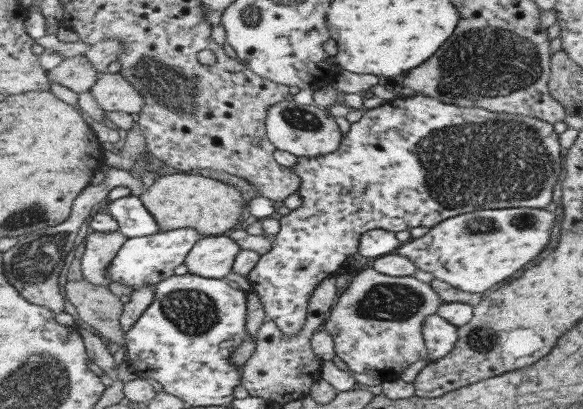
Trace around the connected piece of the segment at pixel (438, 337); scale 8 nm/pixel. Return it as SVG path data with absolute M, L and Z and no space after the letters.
M438 313L425 319L423 333L429 353L428 358L431 361L449 355L459 341L459 326L447 321Z

